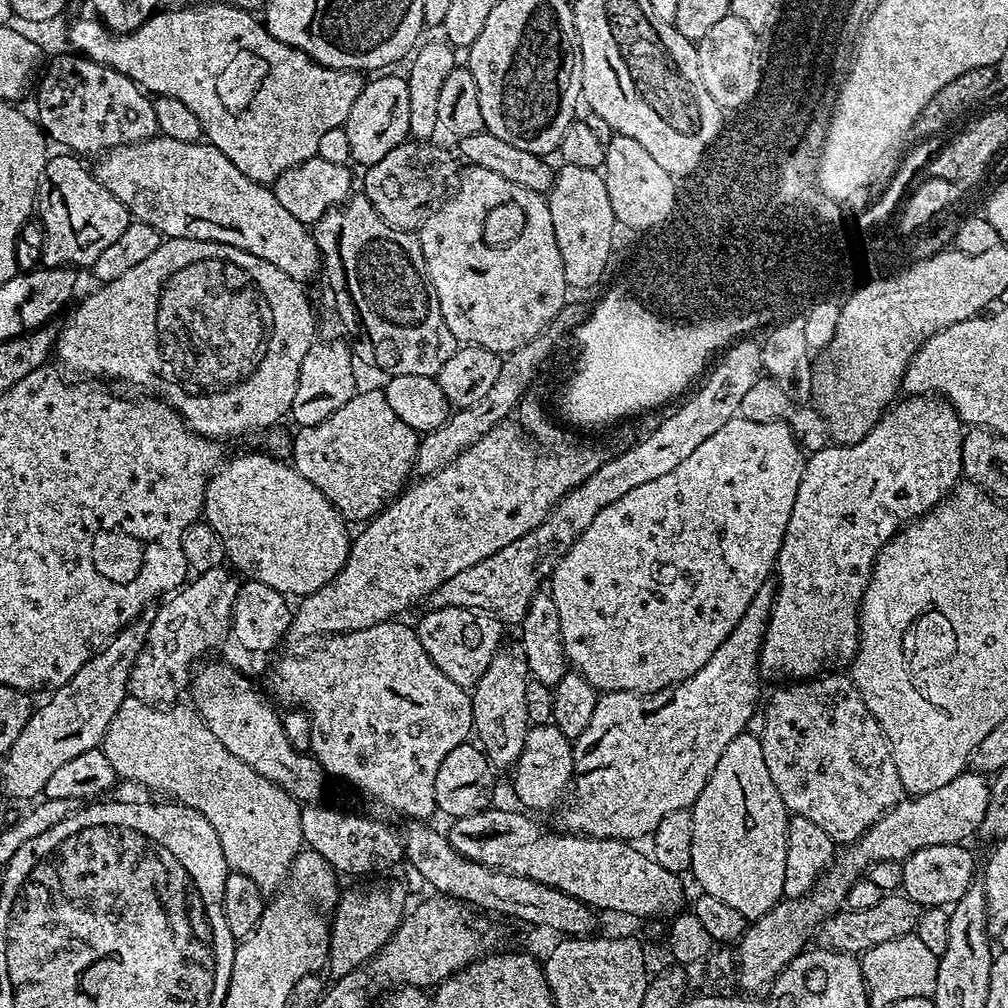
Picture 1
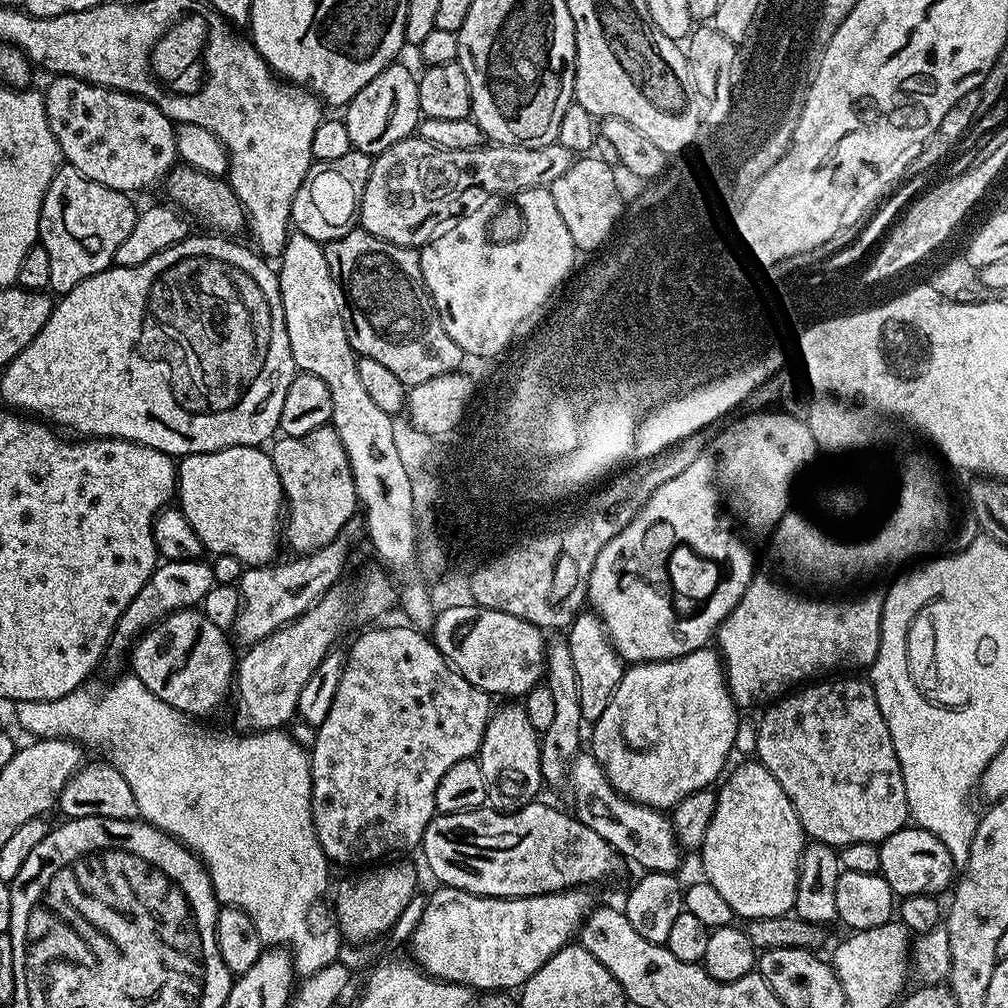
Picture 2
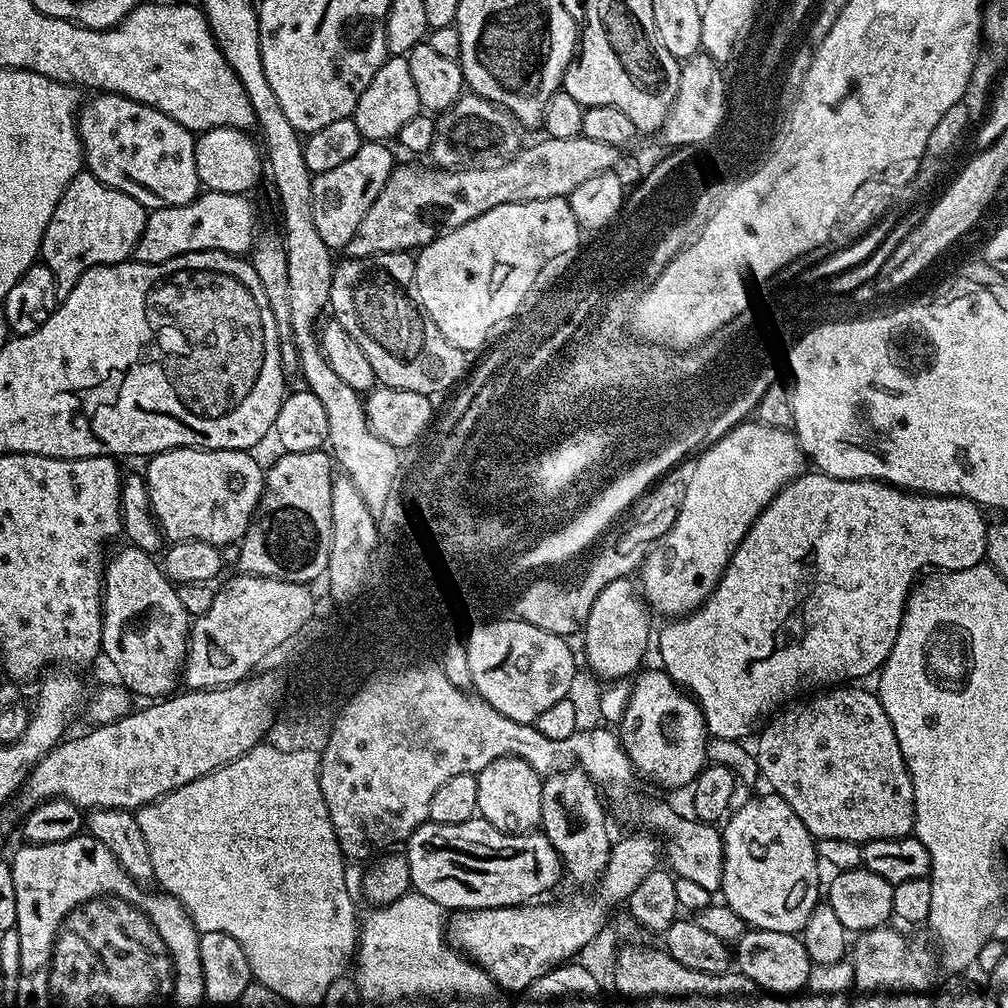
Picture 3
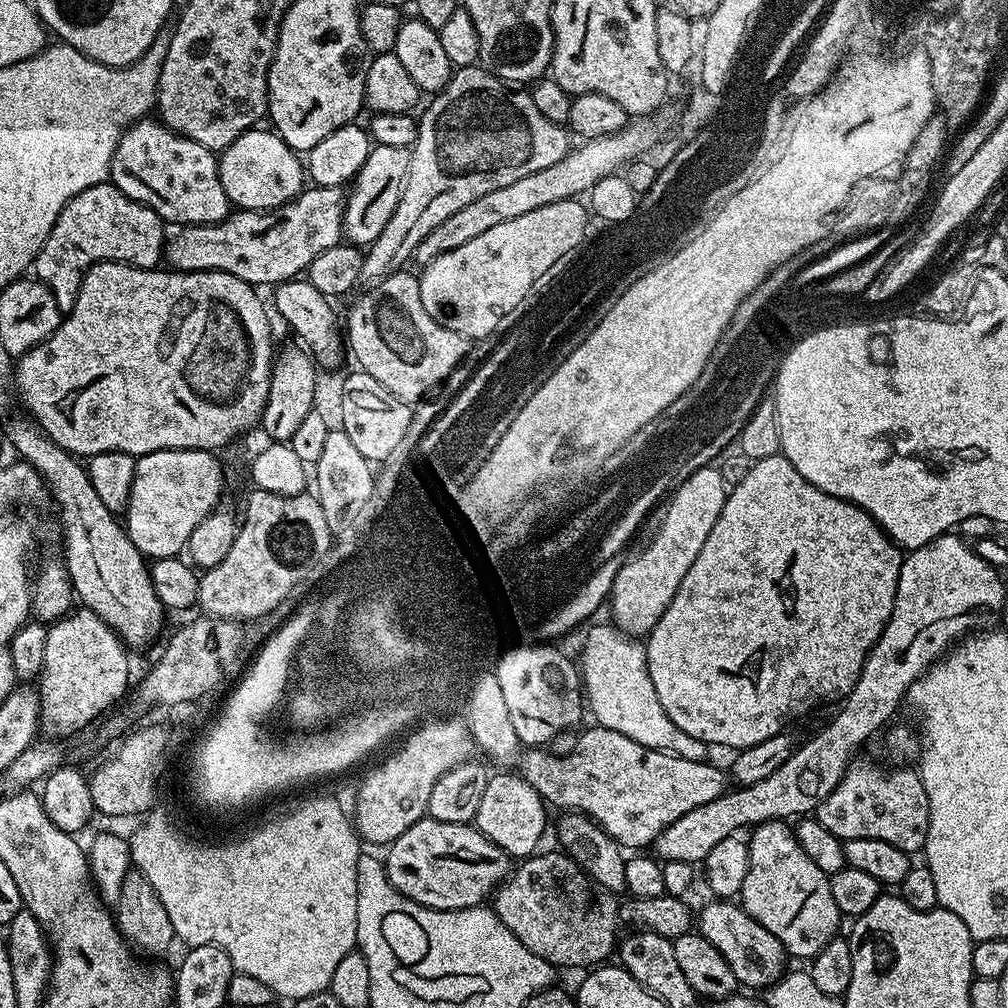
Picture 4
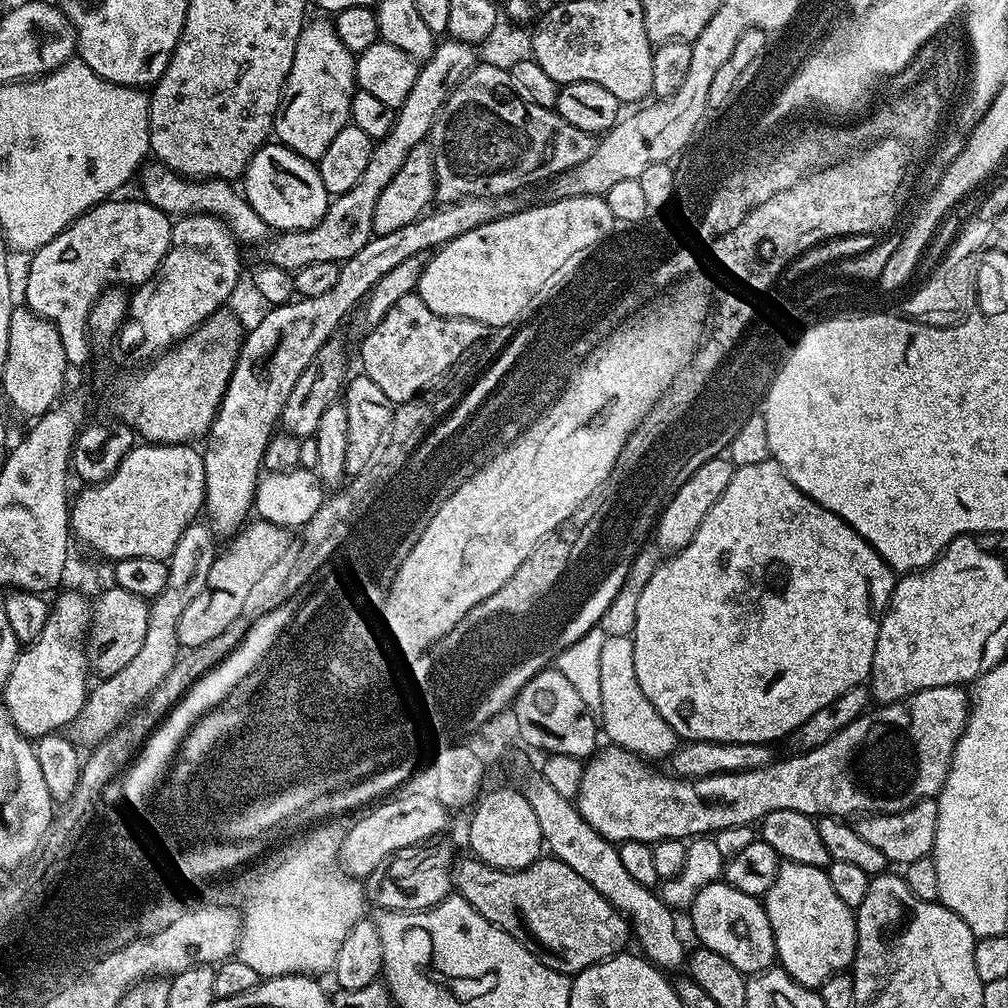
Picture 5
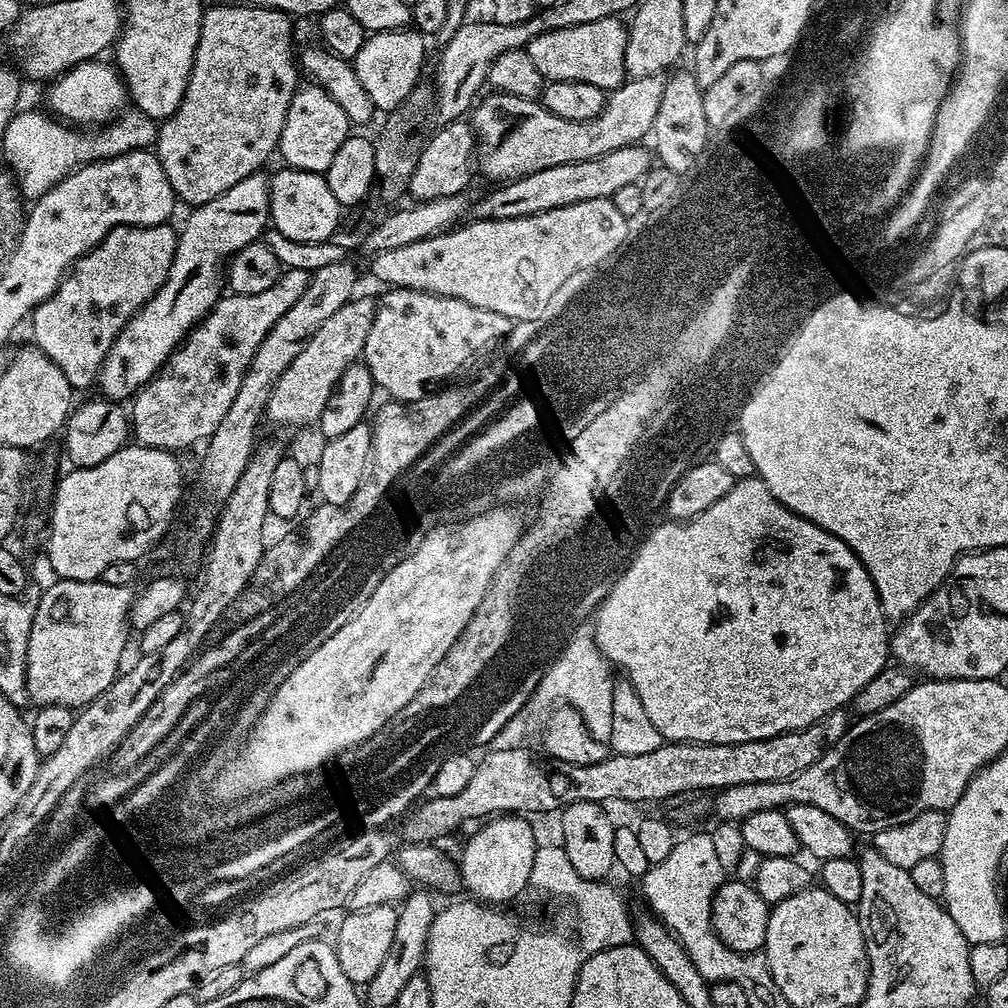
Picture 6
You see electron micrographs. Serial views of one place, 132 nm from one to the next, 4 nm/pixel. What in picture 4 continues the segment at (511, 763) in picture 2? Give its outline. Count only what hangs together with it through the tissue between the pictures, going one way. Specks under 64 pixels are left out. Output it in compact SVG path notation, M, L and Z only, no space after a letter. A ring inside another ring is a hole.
M500 770L497 776L496 773L489 775L486 794L482 794L482 802L478 802L474 826L510 858L527 858L541 847L539 844L544 836L544 823L548 820L544 813L546 802L538 790L530 786L530 782L526 782L515 771L510 771Z

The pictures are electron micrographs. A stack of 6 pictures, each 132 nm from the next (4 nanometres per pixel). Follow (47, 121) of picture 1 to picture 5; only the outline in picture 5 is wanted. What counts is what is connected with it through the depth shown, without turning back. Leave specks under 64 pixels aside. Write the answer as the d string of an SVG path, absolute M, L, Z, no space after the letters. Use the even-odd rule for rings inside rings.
M148 162L143 165L139 173L140 188L143 199L154 205L158 210L168 213L169 217L179 218L189 214L207 214L216 216L224 221L237 241L252 244L255 240L264 242L269 239L270 229L258 214L250 206L250 202L245 200L239 191L232 189L233 185L227 180L209 180L207 182L193 182L180 176L174 170L170 170L166 165L159 162Z

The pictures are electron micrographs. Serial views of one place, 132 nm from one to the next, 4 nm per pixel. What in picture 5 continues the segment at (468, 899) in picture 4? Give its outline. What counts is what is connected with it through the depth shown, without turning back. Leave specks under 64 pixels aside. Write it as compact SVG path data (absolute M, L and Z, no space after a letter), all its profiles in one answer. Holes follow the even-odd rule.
M417 846L398 850L386 858L366 877L366 900L369 905L389 912L421 912L445 900L453 891L452 866L454 856L444 848Z

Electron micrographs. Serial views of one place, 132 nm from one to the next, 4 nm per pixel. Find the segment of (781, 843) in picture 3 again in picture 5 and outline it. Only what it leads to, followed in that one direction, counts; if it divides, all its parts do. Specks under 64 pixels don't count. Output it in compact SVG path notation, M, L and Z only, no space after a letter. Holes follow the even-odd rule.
M793 860L781 863L774 878L774 886L770 886L768 893L762 897L762 903L770 918L779 967L788 972L790 978L802 986L816 990L836 972L851 969L852 961L856 959L856 914L853 908L842 902L842 898L838 898L838 894L834 894L834 886L830 886L830 878L825 869L806 866Z

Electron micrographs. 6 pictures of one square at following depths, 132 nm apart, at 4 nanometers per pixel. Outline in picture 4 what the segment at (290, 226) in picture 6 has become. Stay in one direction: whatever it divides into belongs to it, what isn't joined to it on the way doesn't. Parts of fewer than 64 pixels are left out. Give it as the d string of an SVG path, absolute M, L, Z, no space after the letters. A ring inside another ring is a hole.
M267 127L249 128L218 156L218 178L229 205L250 212L278 210L300 195L306 184L306 168L291 146Z

